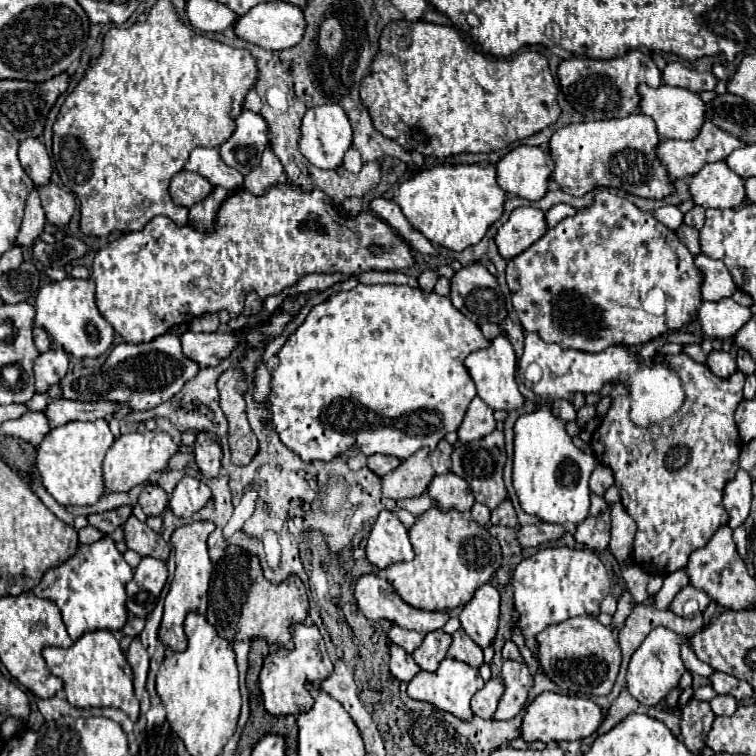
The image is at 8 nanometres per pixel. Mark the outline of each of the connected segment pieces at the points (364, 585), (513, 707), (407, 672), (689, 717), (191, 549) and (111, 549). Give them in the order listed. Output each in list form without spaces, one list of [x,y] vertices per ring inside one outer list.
[[[362,575],[358,581],[356,581],[356,589],[354,589],[354,597],[358,601],[358,607],[360,611],[368,617],[368,619],[388,619],[404,629],[414,629],[414,631],[420,631],[420,633],[430,633],[430,631],[436,631],[440,627],[444,627],[444,623],[448,621],[450,613],[436,613],[436,611],[420,611],[420,609],[414,609],[410,607],[408,603],[404,603],[398,593],[394,591],[394,587],[380,575]]]
[[[504,661],[502,663],[502,685],[504,693],[498,703],[494,719],[512,719],[524,709],[528,693],[532,689],[532,673],[524,663]]]
[[[390,643],[390,671],[398,681],[410,681],[420,671],[420,667],[412,655],[408,655],[402,647]]]
[[[690,699],[688,705],[682,709],[680,727],[682,727],[682,735],[684,735],[684,745],[694,755],[700,755],[700,751],[704,749],[704,741],[706,741],[706,735],[712,727],[714,717],[716,717],[714,711],[704,701]]]
[[[196,521],[184,527],[178,527],[172,533],[170,543],[174,545],[176,551],[176,573],[170,583],[170,591],[164,601],[164,617],[162,625],[158,631],[160,641],[170,647],[172,651],[184,651],[186,649],[186,635],[182,629],[182,623],[188,613],[206,613],[208,605],[208,583],[210,583],[210,573],[212,573],[212,563],[208,559],[208,547],[206,539],[214,531],[214,525],[210,521]]]
[[[104,537],[92,545],[80,545],[74,557],[70,557],[60,567],[44,573],[42,581],[32,589],[32,593],[58,605],[68,635],[72,637],[72,641],[76,641],[78,637],[82,637],[82,633],[98,629],[120,631],[126,625],[126,583],[132,575],[132,567],[124,561],[114,541],[110,537]]]

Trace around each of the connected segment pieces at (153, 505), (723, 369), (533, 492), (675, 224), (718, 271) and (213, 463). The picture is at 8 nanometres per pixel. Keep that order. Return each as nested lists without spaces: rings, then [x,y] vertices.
[[[146,485],[138,497],[138,503],[146,515],[162,515],[168,507],[168,495],[160,485]]]
[[[712,351],[712,353],[708,355],[706,365],[712,369],[714,375],[718,375],[718,377],[722,377],[722,379],[730,377],[730,375],[736,371],[736,361],[734,361],[728,353],[724,353],[724,351]]]
[[[552,403],[536,405],[532,413],[520,415],[514,423],[514,489],[526,513],[548,523],[566,527],[586,519],[590,509],[588,479],[596,467],[594,455],[580,451],[566,433],[566,421],[554,415]]]
[[[664,205],[664,207],[656,209],[656,211],[652,211],[652,215],[672,231],[678,229],[682,225],[682,219],[684,219],[682,211],[678,207],[674,207],[674,205]]]
[[[694,255],[694,265],[702,273],[702,297],[706,301],[720,301],[722,297],[732,297],[736,285],[722,261],[710,259],[706,255]]]
[[[198,431],[194,443],[194,463],[200,469],[200,473],[208,479],[216,479],[220,475],[220,459],[222,449],[216,443],[216,439],[206,431]]]

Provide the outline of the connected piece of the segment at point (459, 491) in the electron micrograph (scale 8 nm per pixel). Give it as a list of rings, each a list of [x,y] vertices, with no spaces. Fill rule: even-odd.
[[[454,473],[434,477],[426,493],[436,501],[436,507],[440,511],[456,509],[464,513],[464,511],[470,511],[474,505],[474,495],[470,493],[468,483]]]

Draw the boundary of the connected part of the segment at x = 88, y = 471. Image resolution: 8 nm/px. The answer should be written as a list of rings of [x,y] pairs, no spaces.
[[[104,419],[96,421],[70,421],[62,427],[50,429],[36,449],[36,471],[46,491],[60,505],[92,505],[104,495],[102,459],[114,437]]]

